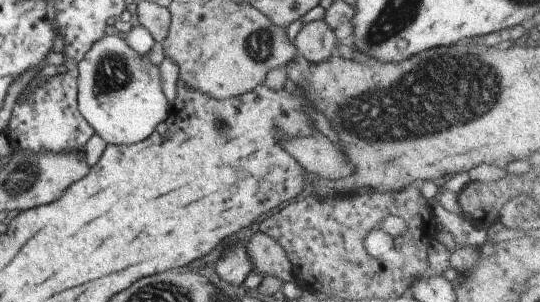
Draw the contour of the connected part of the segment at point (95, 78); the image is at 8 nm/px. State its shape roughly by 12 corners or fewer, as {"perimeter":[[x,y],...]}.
{"perimeter":[[104,34],[77,63],[77,108],[106,144],[166,119],[160,70]]}

